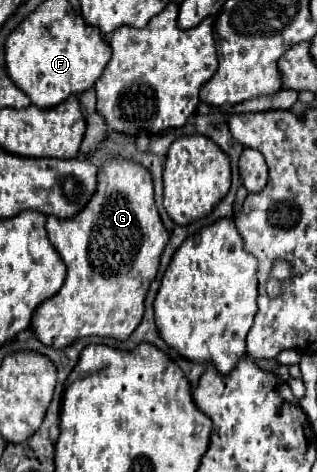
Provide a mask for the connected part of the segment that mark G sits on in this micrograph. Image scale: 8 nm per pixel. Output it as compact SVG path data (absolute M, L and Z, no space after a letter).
M106 160L98 174L98 190L86 204L86 208L70 220L48 216L46 230L52 246L66 262L68 274L60 292L36 308L32 316L32 330L36 338L44 346L52 346L56 350L66 348L78 338L86 336L128 340L128 336L136 330L144 316L144 298L150 288L150 282L158 274L160 256L168 244L168 232L162 226L154 204L154 186L150 172L130 160Z

